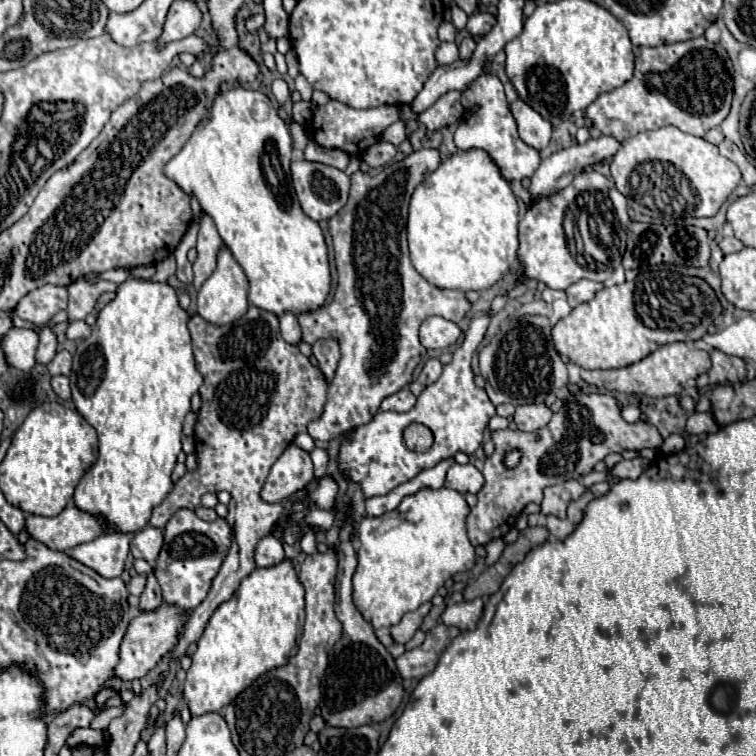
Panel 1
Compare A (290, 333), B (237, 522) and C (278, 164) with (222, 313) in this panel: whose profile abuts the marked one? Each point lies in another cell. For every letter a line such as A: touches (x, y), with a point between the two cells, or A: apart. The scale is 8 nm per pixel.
A: apart
B: touches (225, 324)
C: touches (242, 270)

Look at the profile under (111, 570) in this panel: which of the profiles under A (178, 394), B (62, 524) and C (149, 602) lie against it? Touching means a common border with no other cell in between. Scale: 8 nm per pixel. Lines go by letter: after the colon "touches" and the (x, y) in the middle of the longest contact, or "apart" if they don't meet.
A: touches (123, 532)
B: touches (90, 540)
C: apart

